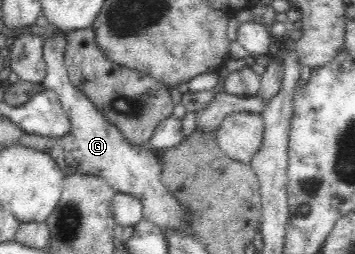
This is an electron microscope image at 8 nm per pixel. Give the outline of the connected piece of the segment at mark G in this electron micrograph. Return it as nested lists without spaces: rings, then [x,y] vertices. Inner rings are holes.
[[[56,31],[55,34],[42,35],[43,61],[46,65],[45,89],[56,92],[64,112],[70,118],[71,132],[64,137],[44,137],[38,134],[24,134],[19,141],[24,147],[48,152],[65,176],[74,174],[97,174],[115,193],[127,193],[140,200],[143,205],[143,219],[155,223],[161,229],[184,229],[190,233],[190,225],[184,220],[184,206],[168,192],[160,181],[162,164],[158,152],[143,144],[130,143],[90,101],[90,98],[69,80],[64,57],[67,50],[67,34]]]

